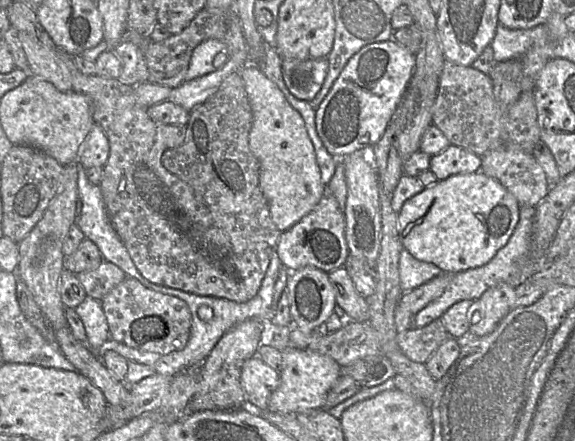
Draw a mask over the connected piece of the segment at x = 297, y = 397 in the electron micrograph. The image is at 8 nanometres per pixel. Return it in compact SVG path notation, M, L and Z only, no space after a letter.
M293 324L279 327L271 346L282 352L283 368L280 383L269 399L269 409L283 414L296 415L307 409L326 409L327 395L341 376L341 366L331 357L306 349L288 347Z

